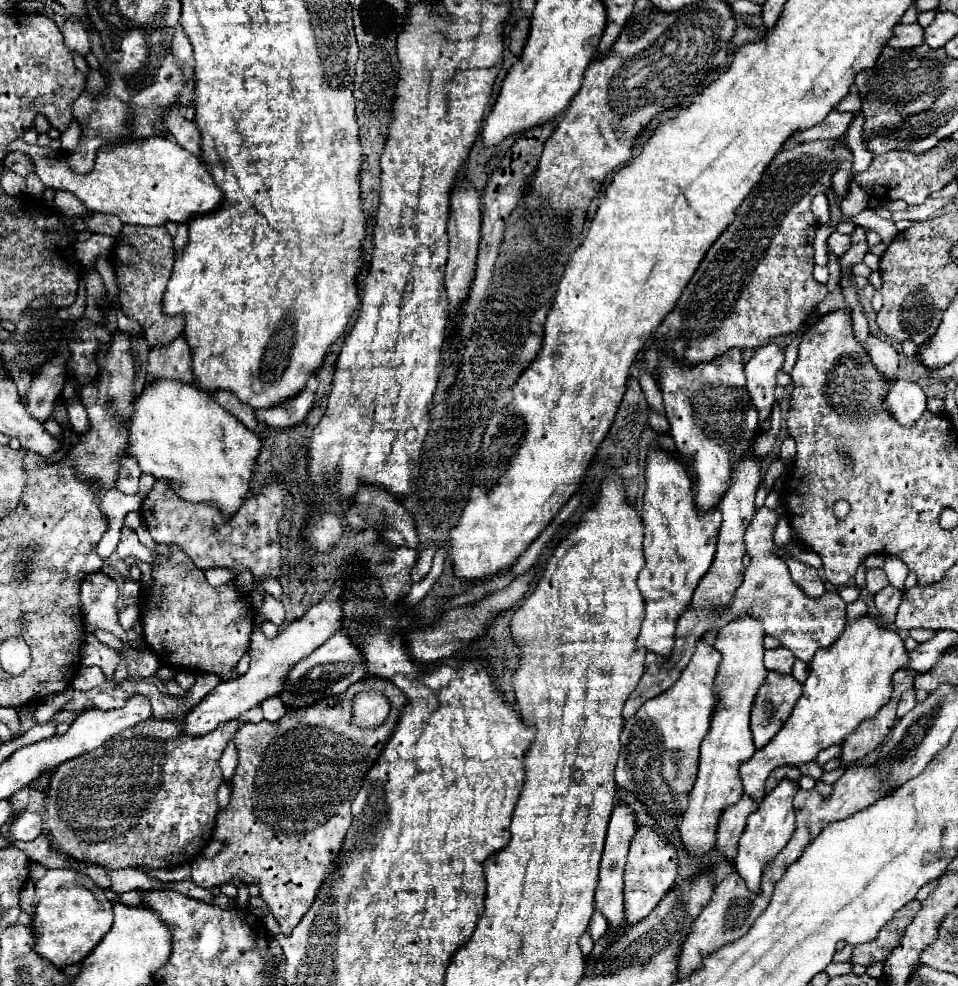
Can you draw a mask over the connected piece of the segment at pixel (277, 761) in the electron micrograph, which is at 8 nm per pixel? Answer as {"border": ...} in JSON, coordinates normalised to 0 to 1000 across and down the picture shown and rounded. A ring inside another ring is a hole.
{"border":[[[388,689],[386,693],[390,693],[390,697],[395,697],[397,703],[407,711],[407,725],[397,737],[390,737],[386,741],[374,737],[367,731],[370,703],[340,707],[324,717],[301,721],[290,733],[257,733],[248,739],[244,747],[248,760],[248,778],[242,790],[242,806],[238,818],[228,823],[221,847],[223,851],[232,853],[232,861],[221,871],[209,868],[199,875],[200,894],[214,902],[219,903],[225,898],[242,894],[244,889],[253,891],[259,898],[269,896],[271,910],[288,930],[294,948],[299,950],[303,950],[305,942],[324,922],[340,883],[353,867],[361,841],[367,833],[365,816],[370,812],[370,806],[374,804],[380,786],[392,772],[409,739],[413,737],[420,717],[424,715],[422,703],[413,695],[407,695],[407,691]]]}

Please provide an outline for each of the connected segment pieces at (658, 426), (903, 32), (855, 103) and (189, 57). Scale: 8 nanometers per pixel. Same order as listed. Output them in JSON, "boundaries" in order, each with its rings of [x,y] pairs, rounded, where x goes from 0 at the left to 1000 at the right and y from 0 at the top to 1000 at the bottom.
{"boundaries":[[[[678,415],[678,419],[676,419],[676,429],[681,431],[683,437],[689,437],[689,439],[699,437],[699,431],[697,431],[697,425],[693,423],[693,419],[687,419],[683,415]]],[[[954,23],[954,27],[935,25],[933,35],[927,42],[927,46],[933,50],[950,50],[962,44],[965,44],[965,29],[958,23]]],[[[889,90],[885,94],[885,98],[881,98],[881,102],[877,102],[877,106],[871,109],[873,113],[898,113],[898,98],[896,98],[896,92]]],[[[184,33],[180,40],[180,52],[184,56],[184,60],[192,66],[200,66],[203,64],[203,56],[200,56],[200,46],[198,40],[192,33]]]]}

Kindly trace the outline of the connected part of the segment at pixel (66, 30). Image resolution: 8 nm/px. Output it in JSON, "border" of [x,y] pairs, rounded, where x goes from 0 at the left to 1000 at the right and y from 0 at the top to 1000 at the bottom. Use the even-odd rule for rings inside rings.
{"border":[[[79,19],[69,21],[69,25],[65,27],[65,35],[67,35],[67,46],[71,48],[73,54],[81,54],[84,58],[90,58],[94,54],[92,31]]]}

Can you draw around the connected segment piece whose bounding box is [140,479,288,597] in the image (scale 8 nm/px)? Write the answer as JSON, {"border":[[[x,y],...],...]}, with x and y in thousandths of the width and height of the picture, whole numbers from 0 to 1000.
{"border":[[[288,486],[286,490],[278,490],[271,500],[263,500],[259,502],[259,508],[255,508],[255,512],[251,512],[251,516],[238,526],[234,528],[234,524],[230,524],[230,516],[225,516],[225,512],[200,512],[198,508],[188,508],[188,504],[184,504],[184,500],[180,500],[180,496],[175,496],[175,492],[171,492],[171,488],[163,488],[159,498],[150,504],[148,508],[148,524],[150,530],[159,543],[159,547],[163,551],[186,551],[203,569],[205,575],[209,577],[225,577],[225,575],[236,575],[242,577],[246,581],[253,579],[261,579],[265,583],[265,599],[271,601],[273,605],[280,605],[278,597],[276,597],[276,587],[292,585],[294,579],[294,563],[292,563],[292,528],[294,528],[294,520],[299,516],[299,506],[301,506],[301,494],[296,488]]]}

